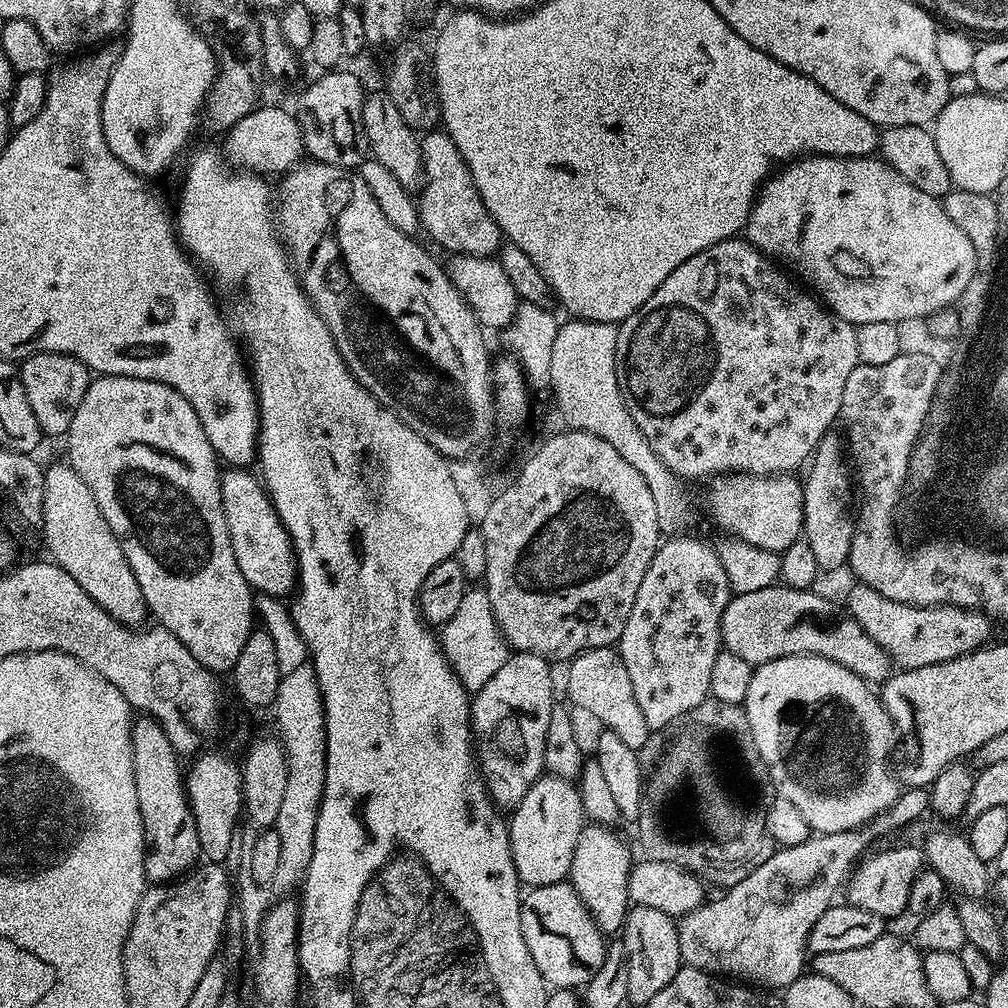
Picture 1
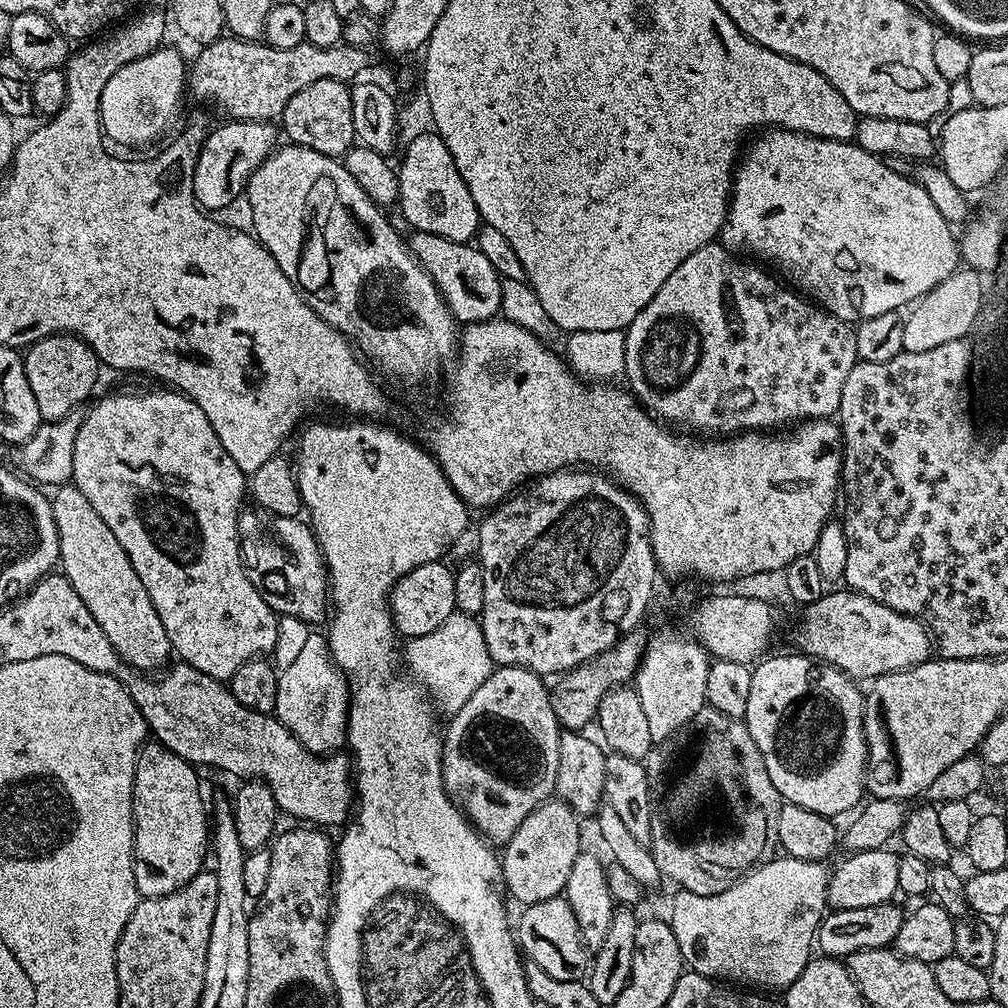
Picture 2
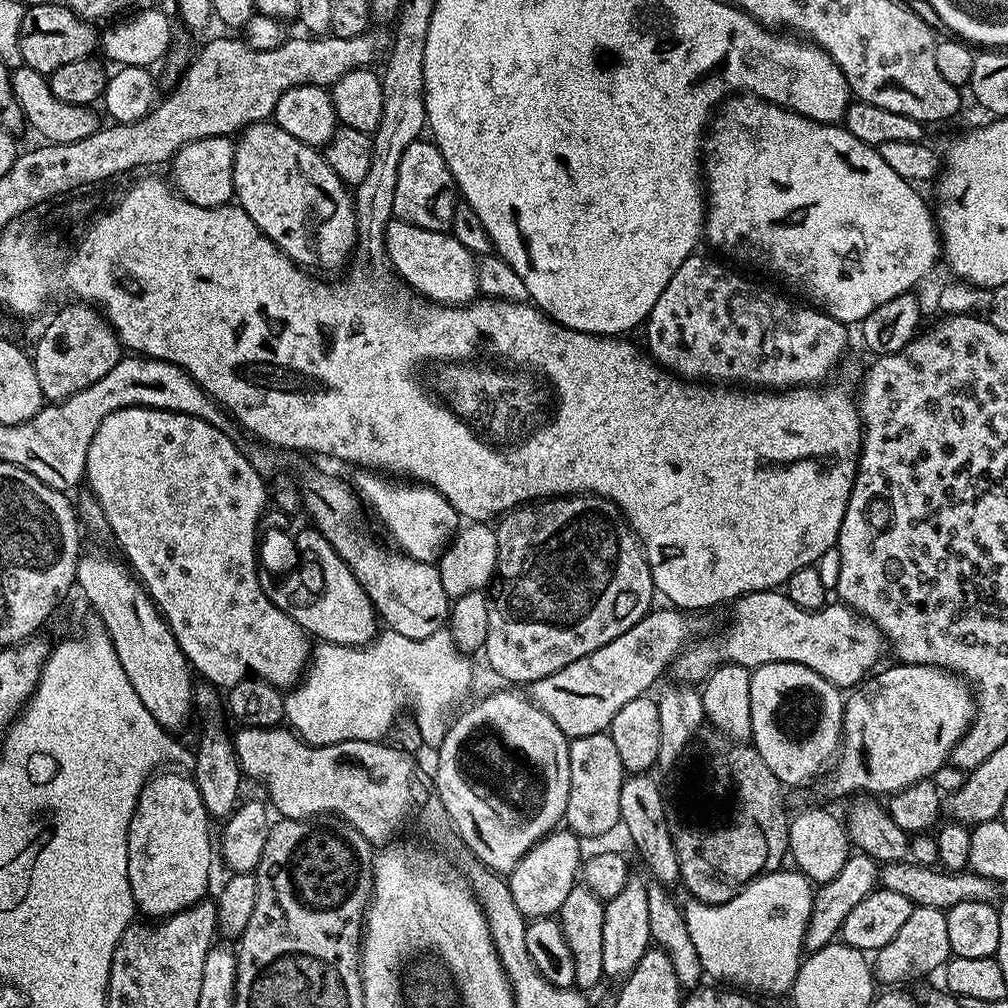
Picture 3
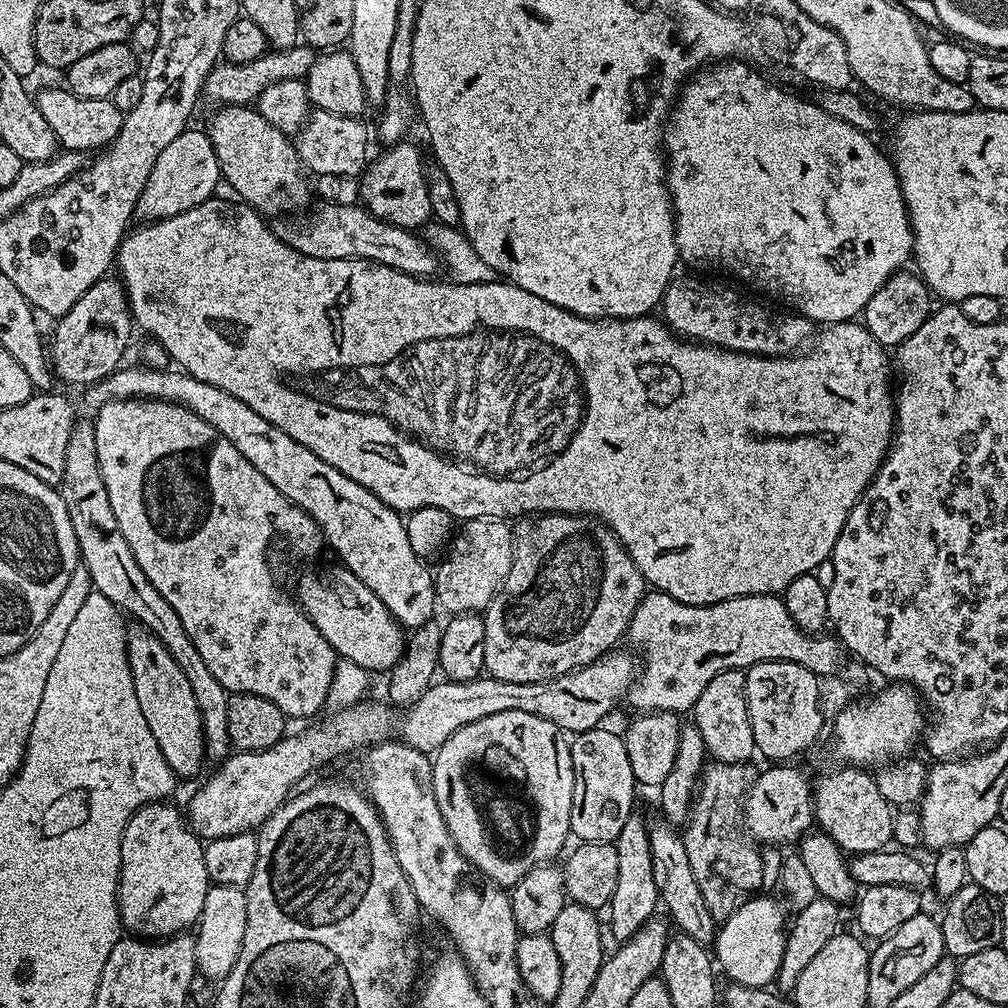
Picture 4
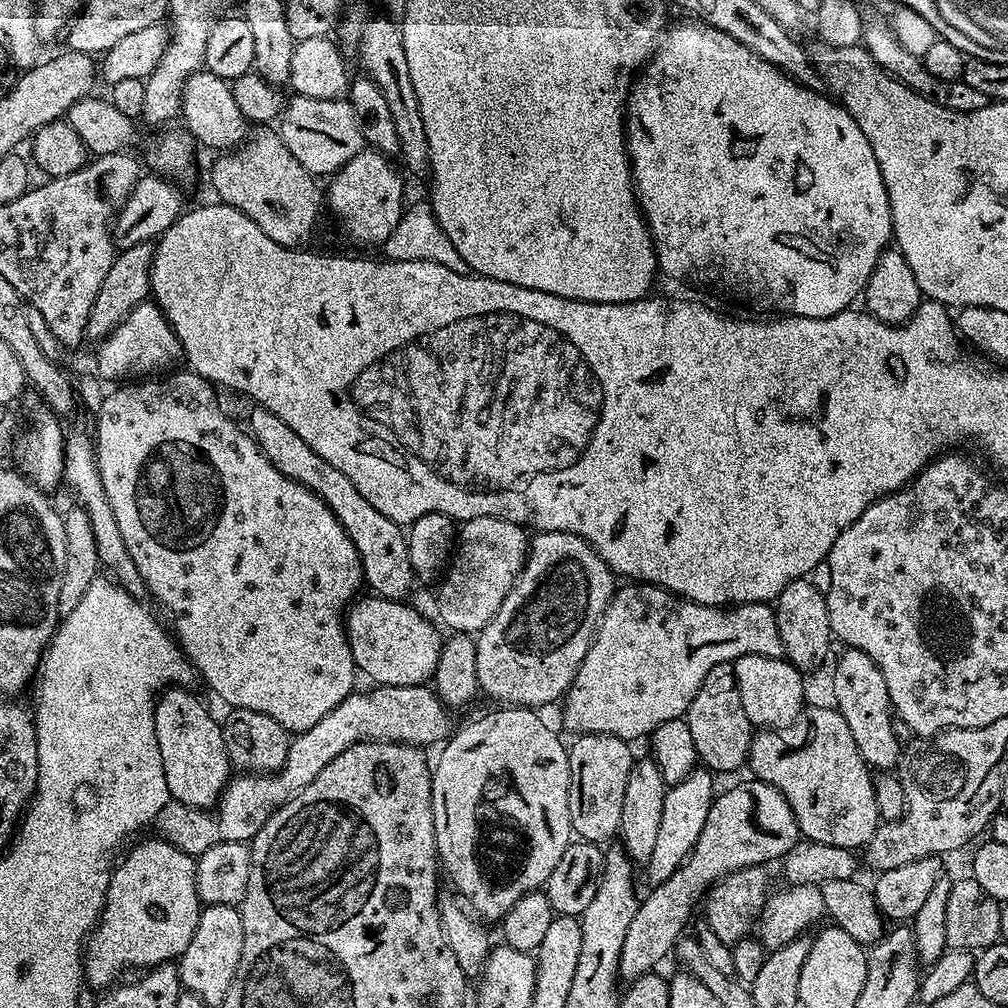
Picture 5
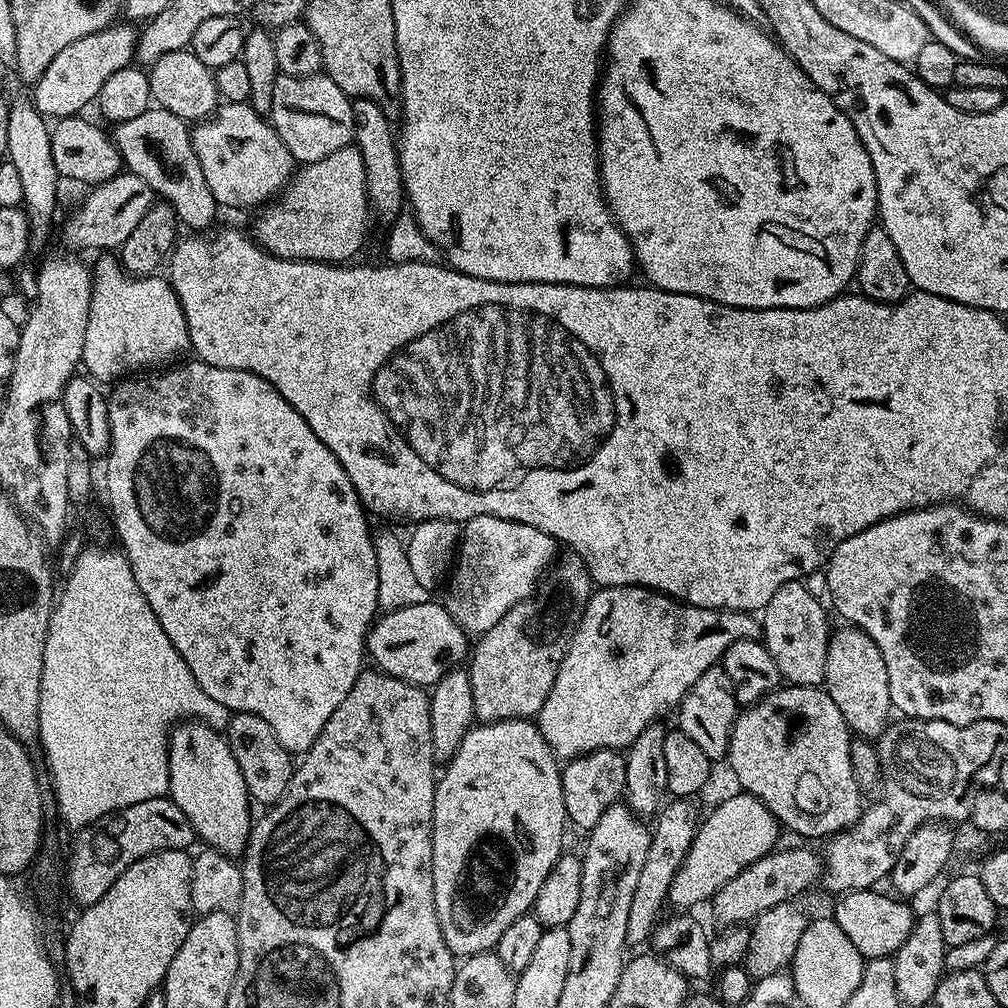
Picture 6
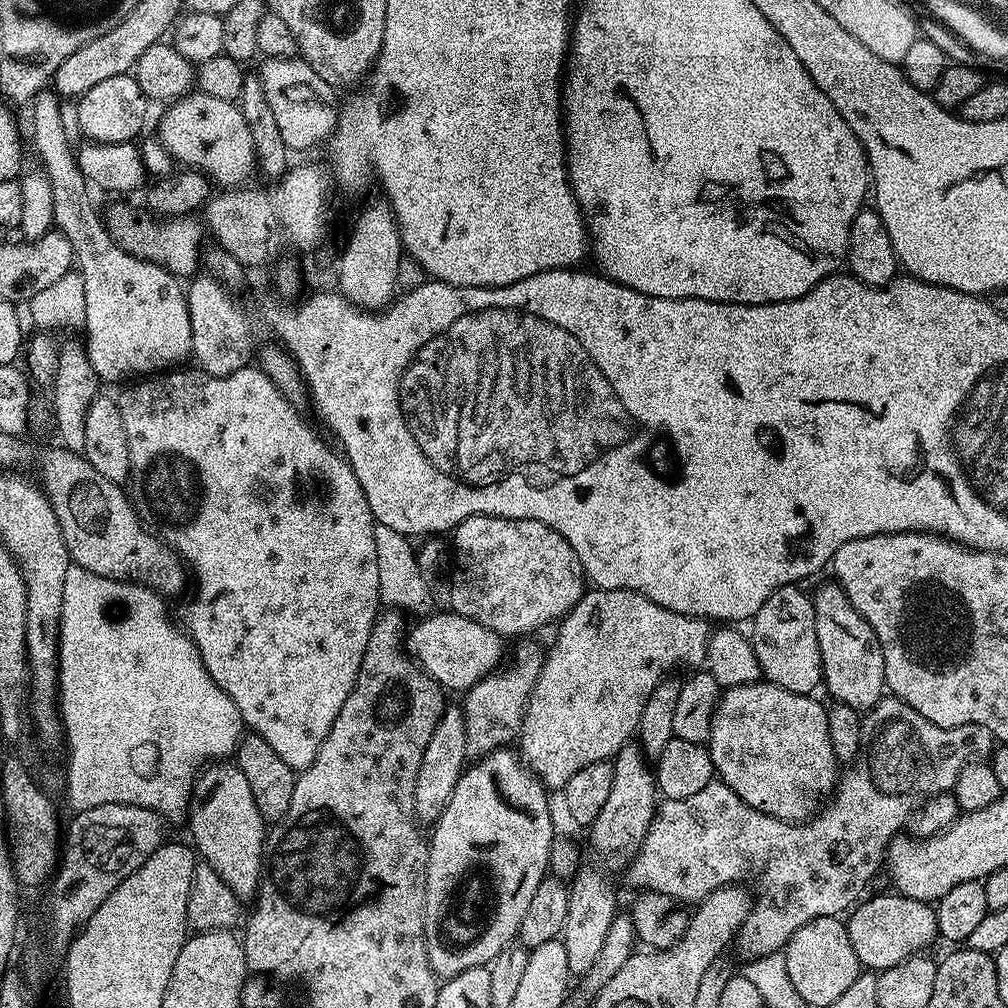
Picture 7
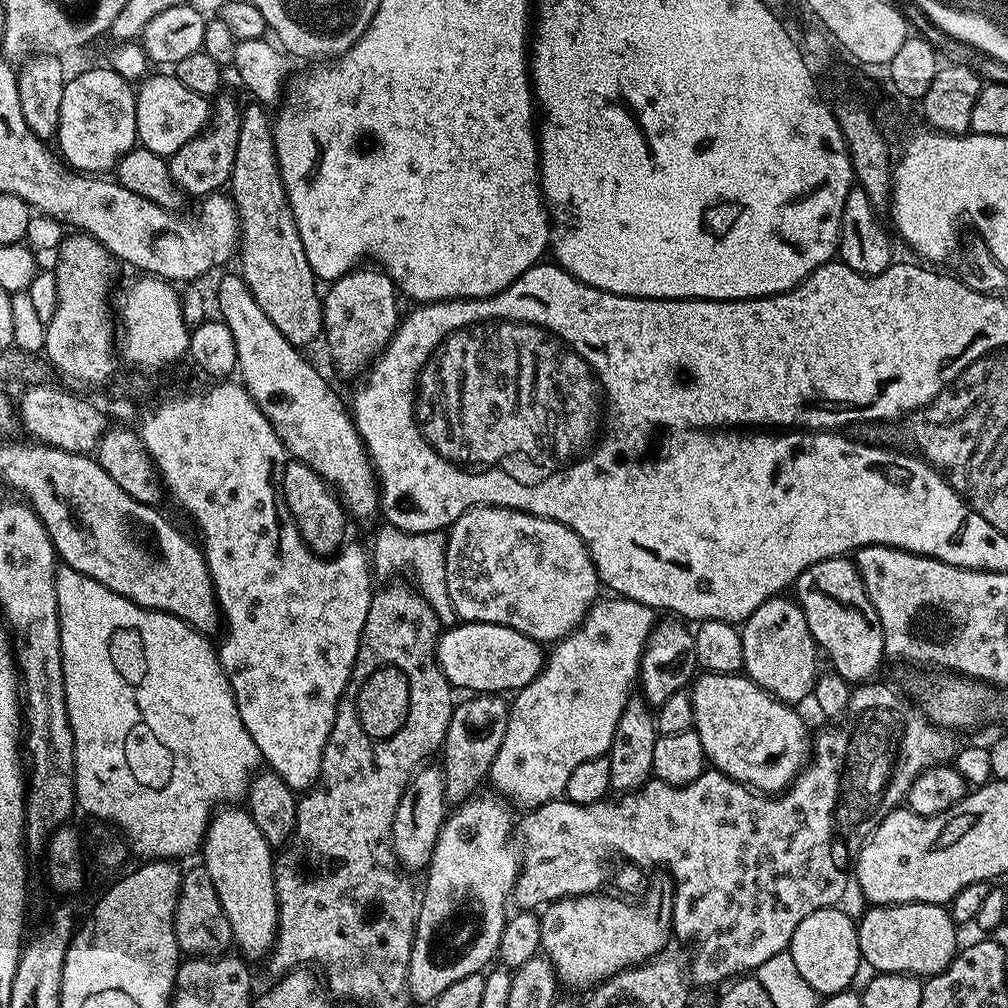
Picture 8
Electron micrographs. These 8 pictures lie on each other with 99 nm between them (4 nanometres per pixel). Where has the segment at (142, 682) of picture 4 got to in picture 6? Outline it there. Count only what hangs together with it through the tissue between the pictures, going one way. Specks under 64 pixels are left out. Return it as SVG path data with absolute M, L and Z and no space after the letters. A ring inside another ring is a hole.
M195 718L185 719L173 727L168 738L168 796L176 803L178 810L186 814L197 837L201 841L204 839L209 849L236 858L247 848L254 827L254 816L252 820L252 812L248 809L248 787L227 739L217 729Z

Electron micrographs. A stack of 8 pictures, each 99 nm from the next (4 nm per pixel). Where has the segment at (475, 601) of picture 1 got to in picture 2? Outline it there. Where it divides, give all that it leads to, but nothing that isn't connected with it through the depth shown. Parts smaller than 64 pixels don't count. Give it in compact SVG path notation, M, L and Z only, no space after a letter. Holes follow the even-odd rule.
M453 613L446 619L442 626L432 630L430 634L415 636L405 643L402 648L402 660L406 665L407 673L411 679L424 687L429 699L438 707L439 713L451 718L470 700L470 695L474 694L485 682L489 674L494 670L490 652L486 647L485 635L482 634L479 621L464 613Z

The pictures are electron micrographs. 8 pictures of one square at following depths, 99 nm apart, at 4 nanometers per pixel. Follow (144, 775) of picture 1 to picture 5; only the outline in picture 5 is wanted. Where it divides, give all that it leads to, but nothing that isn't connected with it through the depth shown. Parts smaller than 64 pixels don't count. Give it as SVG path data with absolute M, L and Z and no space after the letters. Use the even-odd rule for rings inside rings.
M155 839L144 840L141 844L134 845L129 850L128 857L111 869L112 877L106 890L104 911L100 914L94 939L90 944L90 948L100 955L100 964L108 976L114 975L116 968L122 967L123 964L155 966L175 961L184 953L186 946L190 946L190 938L194 938L194 930L198 926L198 918L202 911L196 893L195 859L178 850L168 840Z

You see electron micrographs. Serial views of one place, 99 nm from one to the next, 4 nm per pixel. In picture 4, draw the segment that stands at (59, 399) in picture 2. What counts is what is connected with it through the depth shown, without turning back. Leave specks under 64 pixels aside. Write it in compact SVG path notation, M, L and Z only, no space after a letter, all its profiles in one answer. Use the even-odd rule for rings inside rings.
M116 278L94 282L66 314L55 321L56 329L50 336L50 367L57 381L91 386L104 380L121 367L124 351L132 340L134 321L128 309L128 294Z

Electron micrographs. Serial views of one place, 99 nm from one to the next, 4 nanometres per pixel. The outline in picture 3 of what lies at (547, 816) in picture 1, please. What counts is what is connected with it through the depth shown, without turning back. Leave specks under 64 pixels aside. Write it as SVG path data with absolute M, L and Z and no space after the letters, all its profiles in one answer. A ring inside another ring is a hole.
M571 830L549 832L507 873L506 879L510 886L510 894L514 894L514 902L518 910L528 920L552 918L559 913L562 902L570 890L577 887L578 873L582 868L580 856L581 837Z

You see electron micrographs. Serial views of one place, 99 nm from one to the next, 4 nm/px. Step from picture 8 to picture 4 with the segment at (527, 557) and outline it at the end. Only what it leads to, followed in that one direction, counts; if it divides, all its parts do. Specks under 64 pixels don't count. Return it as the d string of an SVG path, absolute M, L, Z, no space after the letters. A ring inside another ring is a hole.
M481 518L466 520L459 525L443 553L444 561L434 568L436 603L443 611L445 608L445 613L483 613L503 586L510 574L514 547L513 529L504 524L507 523L500 518Z

